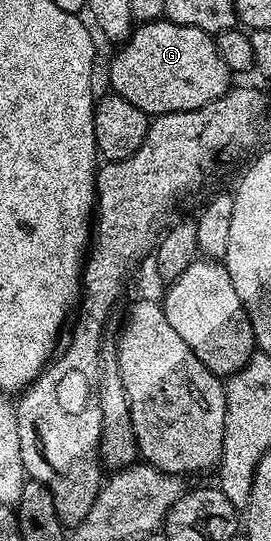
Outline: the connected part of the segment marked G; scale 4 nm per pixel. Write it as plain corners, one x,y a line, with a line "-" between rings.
162,17
155,23
142,23
134,26
133,34
125,40
123,46
113,55
109,63
109,83
112,94
122,95
135,109
143,109
150,117
179,113
199,109
219,97
223,97
231,89
231,72
228,65
219,57
214,36
203,29
191,29
187,25
175,25

